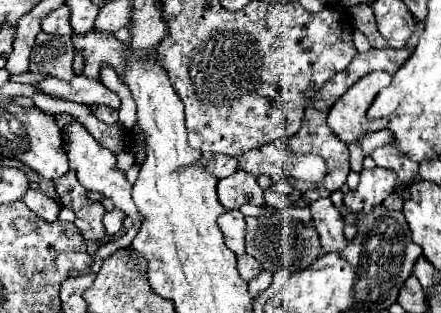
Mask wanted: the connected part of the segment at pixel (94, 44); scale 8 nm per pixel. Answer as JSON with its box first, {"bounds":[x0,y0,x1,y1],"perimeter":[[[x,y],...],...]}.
{"bounds":[72,30,128,80],"perimeter":[[[90,30],[86,34],[72,34],[72,42],[76,54],[84,58],[84,66],[80,72],[82,76],[90,80],[100,80],[102,64],[110,64],[116,74],[124,72],[122,56],[126,54],[128,42],[120,42],[114,34],[98,30]]]}

